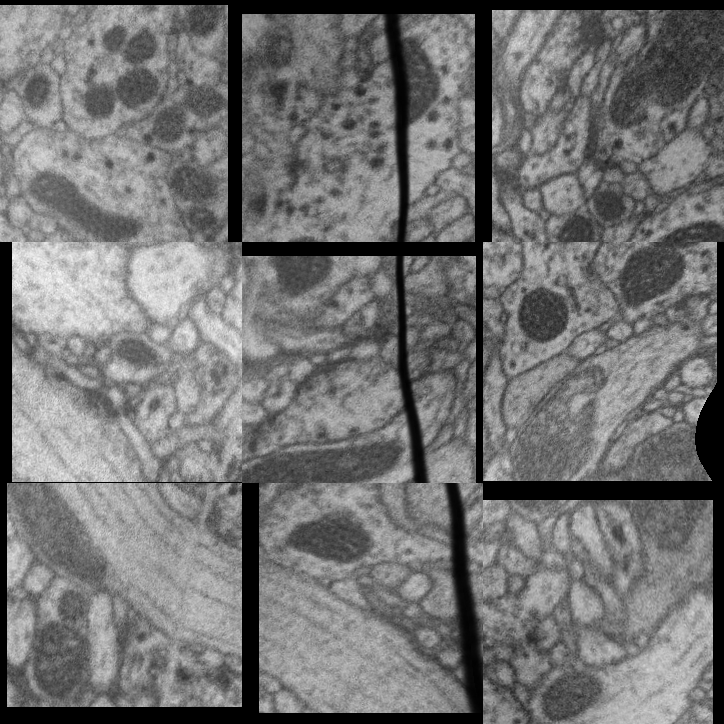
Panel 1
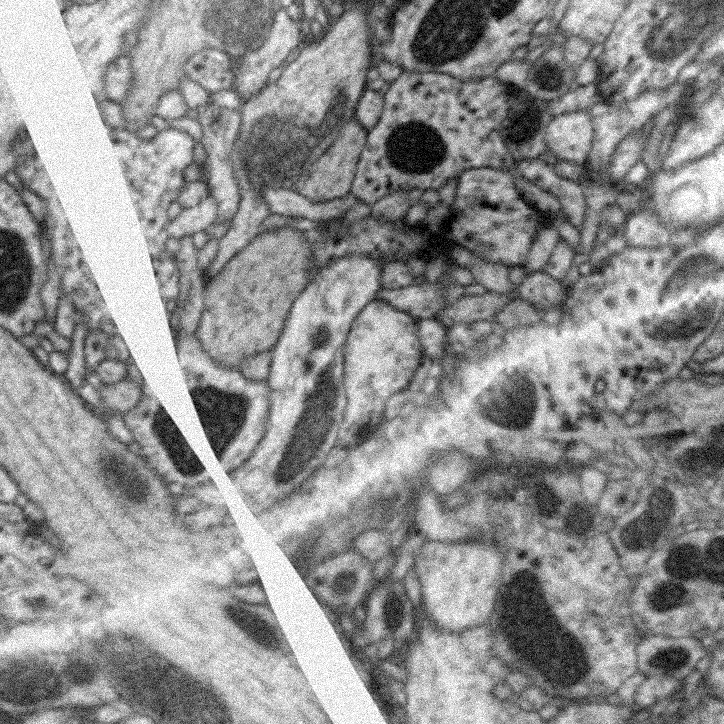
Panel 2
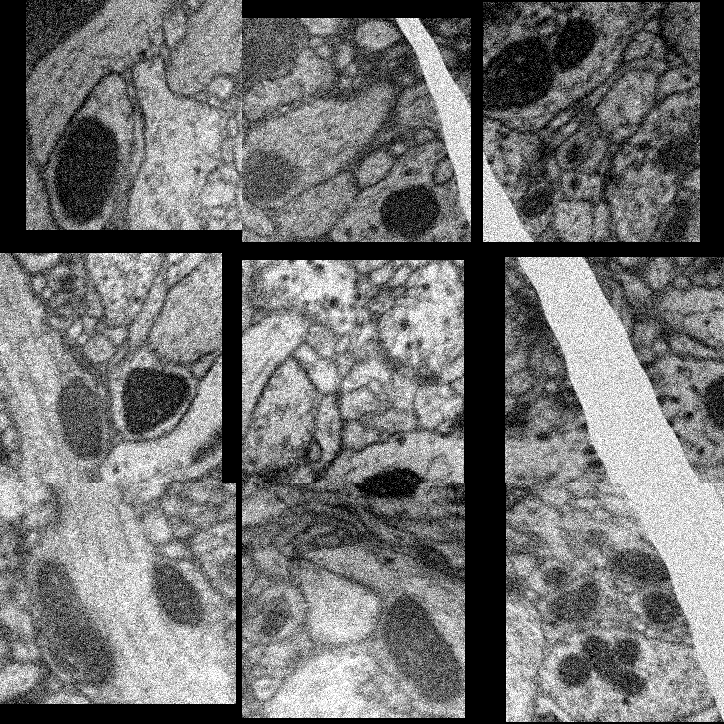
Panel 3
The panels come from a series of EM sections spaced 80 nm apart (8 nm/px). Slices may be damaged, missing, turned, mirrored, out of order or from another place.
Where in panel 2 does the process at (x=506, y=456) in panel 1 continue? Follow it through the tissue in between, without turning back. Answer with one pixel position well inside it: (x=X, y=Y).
(x=253, y=211)

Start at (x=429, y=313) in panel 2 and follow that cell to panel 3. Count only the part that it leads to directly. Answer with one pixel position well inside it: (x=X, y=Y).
(x=324, y=376)

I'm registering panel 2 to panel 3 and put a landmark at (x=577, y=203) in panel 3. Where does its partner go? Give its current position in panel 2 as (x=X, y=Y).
(x=567, y=121)

